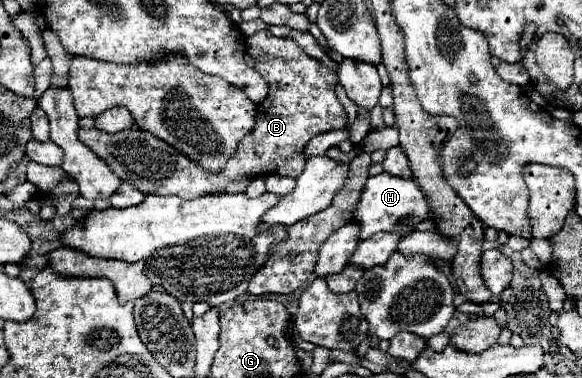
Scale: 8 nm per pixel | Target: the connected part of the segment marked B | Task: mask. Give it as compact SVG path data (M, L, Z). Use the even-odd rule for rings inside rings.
M269 30L249 36L247 52L255 60L255 70L267 80L269 94L261 104L257 104L253 130L239 142L235 154L227 160L223 170L207 172L181 150L139 128L131 128L125 134L105 134L95 128L79 128L79 140L83 140L83 144L89 146L99 158L103 158L121 180L131 182L145 194L197 198L211 192L243 192L257 176L281 174L297 178L305 164L305 144L315 134L345 128L347 114L335 94L337 72L325 66L321 60L299 52L299 46L293 38L279 38Z

